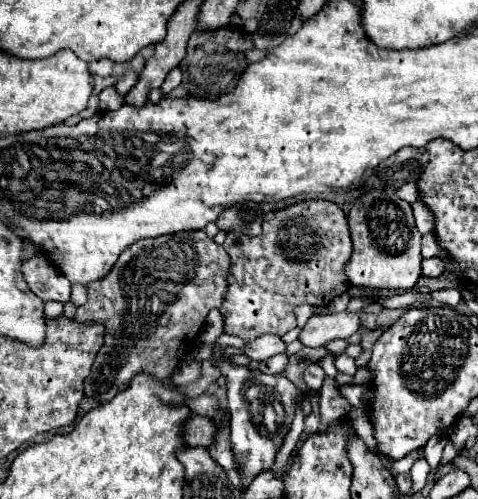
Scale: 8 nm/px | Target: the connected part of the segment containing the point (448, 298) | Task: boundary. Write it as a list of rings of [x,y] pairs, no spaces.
[[[447,289],[447,291],[435,291],[433,293],[433,299],[443,303],[443,305],[449,305],[449,307],[457,307],[459,301],[461,301],[461,293],[457,289]]]

